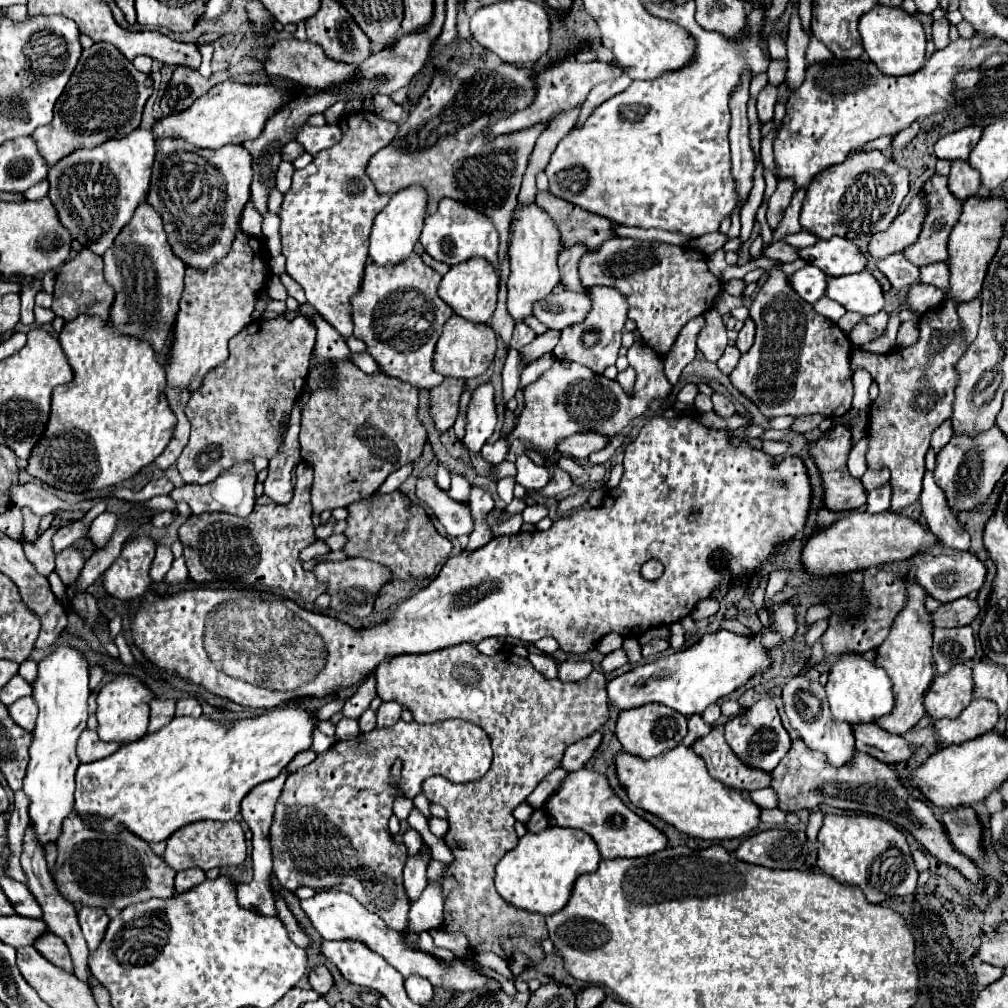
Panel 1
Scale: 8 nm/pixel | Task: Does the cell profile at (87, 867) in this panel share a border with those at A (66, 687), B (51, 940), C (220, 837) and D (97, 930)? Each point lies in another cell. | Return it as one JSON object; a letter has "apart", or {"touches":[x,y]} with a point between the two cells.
{"A":{"touches":[61,827]},"B":"apart","C":{"touches":[168,864]},"D":{"touches":[93,906]}}

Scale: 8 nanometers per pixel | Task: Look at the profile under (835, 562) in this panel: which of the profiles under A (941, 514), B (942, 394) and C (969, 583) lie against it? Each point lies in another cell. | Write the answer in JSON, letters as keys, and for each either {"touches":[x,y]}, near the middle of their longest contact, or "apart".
{"A":{"touches":[931,532]},"B":{"touches":[893,512]},"C":{"touches":[924,550]}}

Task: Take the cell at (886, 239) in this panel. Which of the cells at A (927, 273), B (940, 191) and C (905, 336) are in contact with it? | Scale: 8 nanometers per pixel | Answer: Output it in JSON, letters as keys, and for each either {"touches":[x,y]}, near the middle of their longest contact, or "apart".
{"A":"apart","B":{"touches":[921,223]},"C":"apart"}

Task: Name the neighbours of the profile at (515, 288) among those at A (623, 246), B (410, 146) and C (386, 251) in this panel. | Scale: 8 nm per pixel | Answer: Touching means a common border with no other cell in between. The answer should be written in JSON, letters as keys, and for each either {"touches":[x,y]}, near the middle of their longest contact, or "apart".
{"A":"apart","B":{"touches":[511,219]},"C":"apart"}

